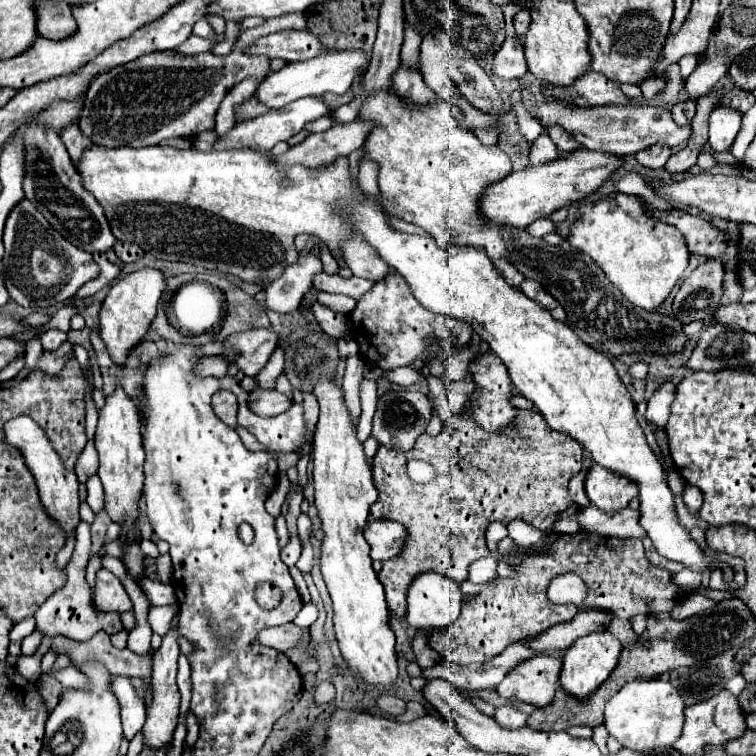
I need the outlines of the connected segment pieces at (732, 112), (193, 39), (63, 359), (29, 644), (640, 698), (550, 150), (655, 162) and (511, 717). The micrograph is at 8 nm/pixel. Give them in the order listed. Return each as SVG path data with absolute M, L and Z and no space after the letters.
M720 104L710 112L710 138L708 144L714 150L726 150L732 146L742 124L742 112L738 108Z
M190 36L182 46L176 48L176 52L192 56L192 54L200 54L200 52L208 52L216 46L216 40L208 40L208 38L198 38L198 36Z
M64 342L58 350L44 352L42 358L40 358L40 362L38 362L38 366L40 366L42 372L46 372L46 374L50 374L50 376L56 378L64 370L64 366L66 366L66 362L68 362L68 358L72 354L74 354L72 344L70 342Z
M34 630L30 636L26 636L26 638L22 640L22 656L32 656L32 654L36 652L36 648L40 646L42 638L44 638L44 636L42 636L38 630Z
M646 680L646 682L628 682L624 688L614 694L604 712L604 726L610 736L614 736L628 750L652 750L672 746L682 732L684 724L684 702L678 690L670 682Z
M542 132L542 134L538 136L538 140L530 146L530 150L528 150L528 160L530 160L532 166L538 166L538 164L550 162L550 160L556 158L558 154L560 154L560 152L558 152L558 148L552 144L550 136L548 136L546 132Z
M650 146L650 150L642 150L636 154L638 164L650 168L650 170L658 170L666 164L666 160L670 158L672 150L668 146Z
M502 706L496 710L494 714L496 722L506 728L506 730L518 730L518 728L524 728L526 726L526 720L528 720L528 714L524 714L522 710L514 708L514 706Z

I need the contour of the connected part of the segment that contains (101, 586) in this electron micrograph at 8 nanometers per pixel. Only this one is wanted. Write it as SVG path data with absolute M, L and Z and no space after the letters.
M106 568L96 574L96 592L94 592L94 608L104 612L126 612L133 610L133 604L122 586L122 582Z

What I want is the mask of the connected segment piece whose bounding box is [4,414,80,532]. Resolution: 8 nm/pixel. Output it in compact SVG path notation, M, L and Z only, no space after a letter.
M22 414L22 416L16 416L4 424L4 442L22 452L28 470L36 478L38 492L40 492L42 504L46 506L46 512L50 512L52 518L58 518L58 522L62 522L62 528L66 532L74 530L76 524L80 522L80 516L78 516L78 478L76 478L76 472L70 472L64 468L58 452L54 450L52 442L48 440L46 432L38 426L38 422L34 422L30 416Z

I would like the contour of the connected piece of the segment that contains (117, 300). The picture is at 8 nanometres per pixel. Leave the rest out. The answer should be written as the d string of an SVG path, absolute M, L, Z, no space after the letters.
M140 268L122 280L118 280L108 296L104 298L102 310L100 310L100 334L102 340L106 342L106 348L110 350L110 356L116 362L122 362L126 358L126 350L134 346L134 342L140 342L154 320L156 306L166 290L166 274L156 268Z

